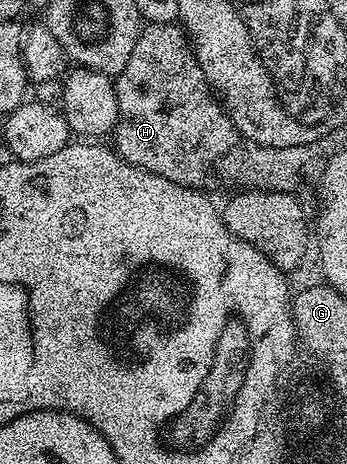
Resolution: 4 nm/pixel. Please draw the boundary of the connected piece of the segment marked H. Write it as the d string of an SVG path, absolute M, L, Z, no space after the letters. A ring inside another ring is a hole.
M147 24L139 30L132 57L114 79L114 88L118 125L112 139L118 142L118 154L134 167L168 177L168 181L194 181L190 179L198 175L206 183L210 151L221 147L230 151L240 143L238 130L200 69L189 36L177 24Z

